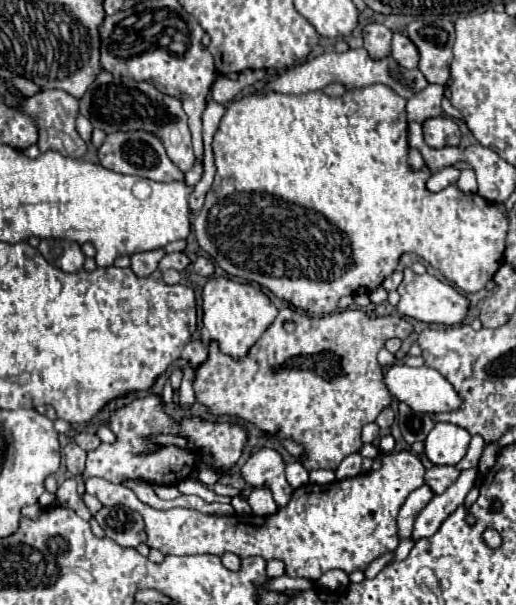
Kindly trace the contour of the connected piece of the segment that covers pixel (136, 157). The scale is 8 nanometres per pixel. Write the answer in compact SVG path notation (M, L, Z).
M128 131L128 133L114 133L108 135L104 145L98 149L98 157L102 167L112 169L116 173L126 175L138 175L154 181L170 181L170 179L182 179L184 173L168 159L162 141L156 135L144 133L144 131Z

